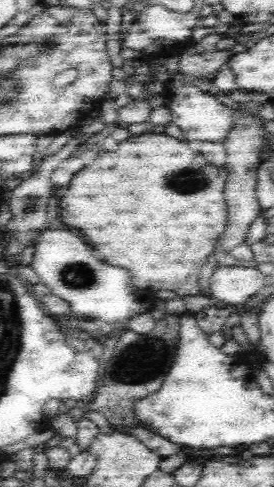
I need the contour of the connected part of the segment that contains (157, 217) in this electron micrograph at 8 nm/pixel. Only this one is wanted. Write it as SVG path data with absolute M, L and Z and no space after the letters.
M150 131L146 134L138 136L131 136L131 139L127 138L123 140L123 143L119 143L119 149L117 151L105 151L105 153L99 153L99 157L83 167L73 179L71 179L71 185L67 189L67 195L64 195L60 200L59 217L63 223L67 223L69 227L75 227L79 231L83 231L89 241L97 247L97 251L101 253L103 261L109 263L109 265L115 265L115 267L127 267L127 271L131 273L131 279L133 279L133 285L135 287L143 287L149 291L167 290L174 291L178 297L183 295L197 295L199 294L199 278L201 273L201 267L207 263L207 257L212 255L217 245L217 239L221 238L226 231L227 227L227 205L226 205L226 183L229 175L229 170L224 166L217 168L213 164L209 164L209 160L205 159L199 152L194 152L187 144L185 139L169 137L169 135L157 135Z

